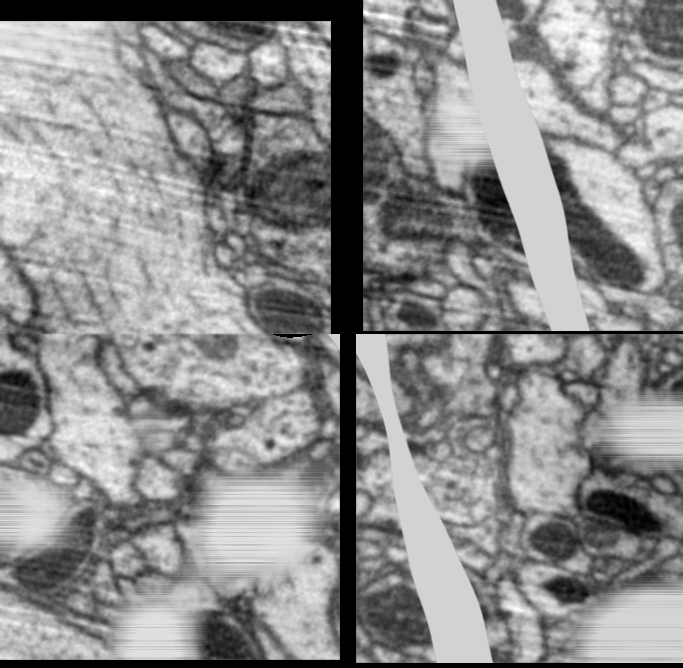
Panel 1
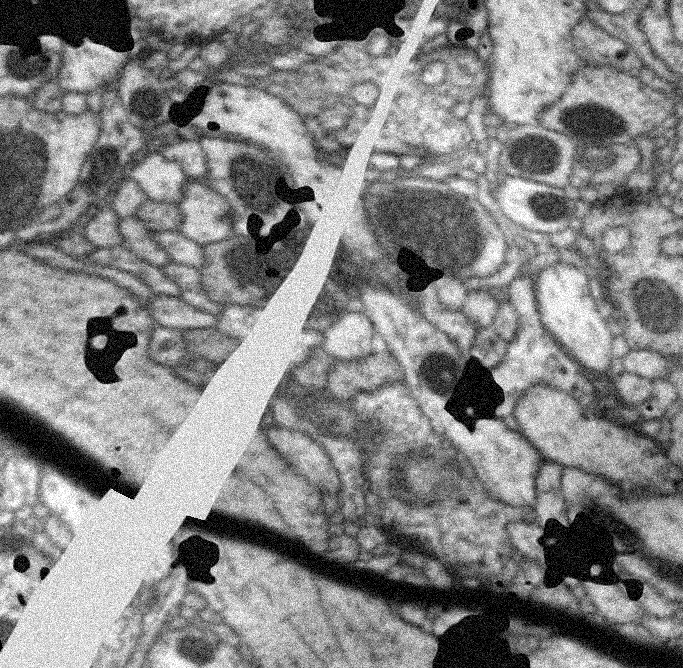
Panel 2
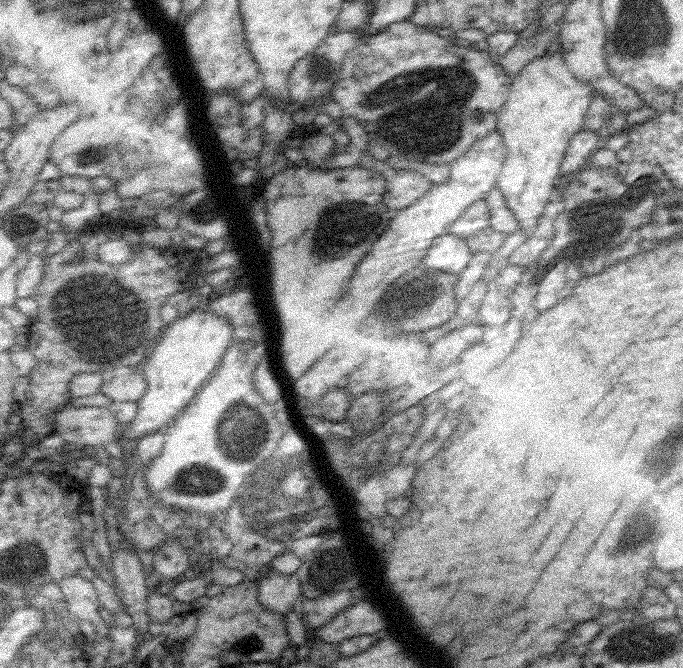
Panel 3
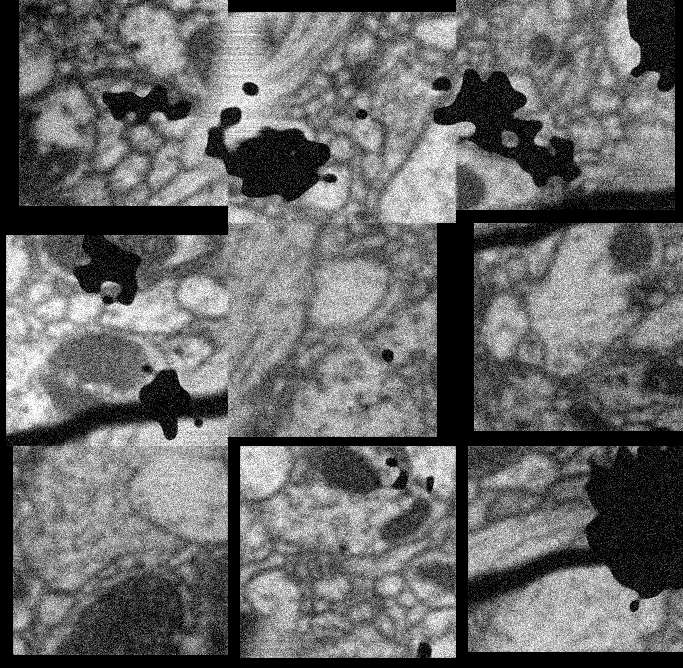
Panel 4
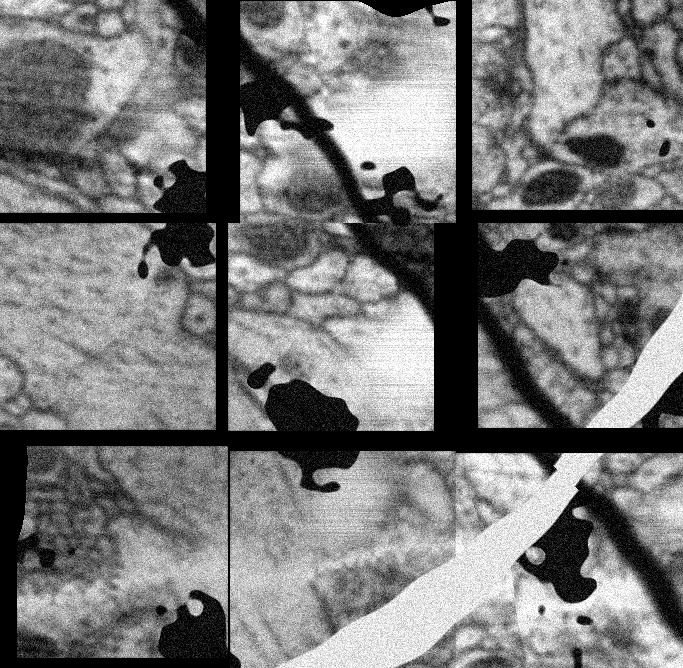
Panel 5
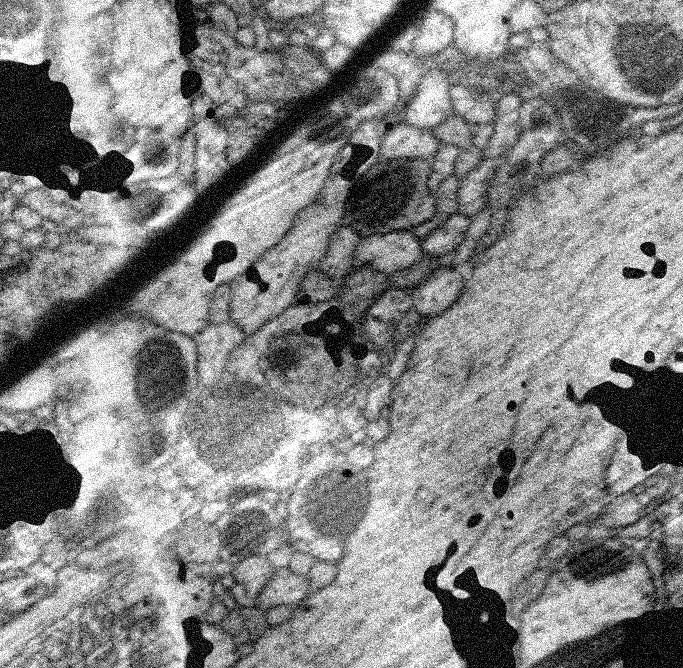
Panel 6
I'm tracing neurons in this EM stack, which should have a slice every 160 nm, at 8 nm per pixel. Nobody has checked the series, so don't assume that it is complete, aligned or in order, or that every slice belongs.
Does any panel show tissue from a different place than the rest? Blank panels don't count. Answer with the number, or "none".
none

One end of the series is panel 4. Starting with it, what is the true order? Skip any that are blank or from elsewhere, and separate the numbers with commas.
4, 5, 2, 1, 6, 3

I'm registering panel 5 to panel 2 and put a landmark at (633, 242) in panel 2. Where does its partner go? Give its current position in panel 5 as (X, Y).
(653, 276)

